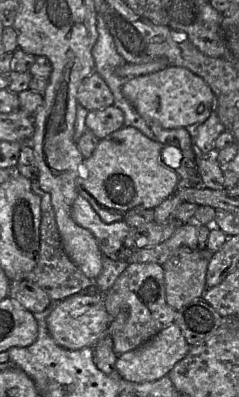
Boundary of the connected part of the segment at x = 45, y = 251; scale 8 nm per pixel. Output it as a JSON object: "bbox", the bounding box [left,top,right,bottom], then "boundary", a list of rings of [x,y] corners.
{"bbox":[26,179,93,302],"boundary":[[[37,179],[31,180],[31,189],[40,198],[40,247],[37,263],[26,279],[44,290],[52,302],[92,290],[93,281],[82,273],[62,247],[50,194],[40,188]]]}

